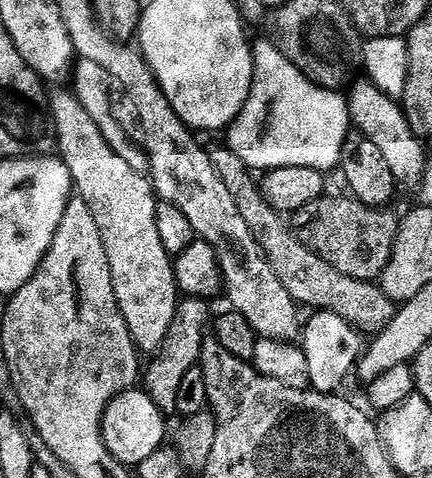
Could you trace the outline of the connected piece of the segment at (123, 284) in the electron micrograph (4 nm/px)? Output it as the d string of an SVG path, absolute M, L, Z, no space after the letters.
M53 91L48 97L52 127L56 129L58 156L70 170L75 195L88 203L90 214L94 214L94 222L98 222L102 246L106 246L106 258L110 258L110 278L114 278L114 294L118 298L122 318L126 318L130 338L141 353L154 354L162 346L162 338L166 338L170 322L174 322L174 310L178 303L174 260L169 256L166 246L162 246L162 238L158 238L156 225L158 197L152 190L151 179L144 172L134 170L134 166L130 166L126 158L122 158L108 145L106 138L102 138L102 130L98 130L98 126L95 125L94 118L86 114L86 106L78 102L75 91L67 91L56 93Z

